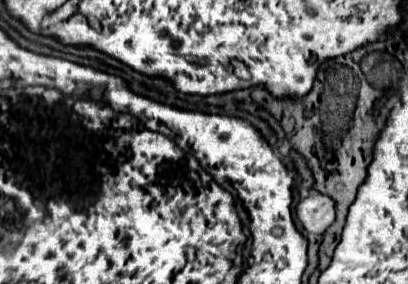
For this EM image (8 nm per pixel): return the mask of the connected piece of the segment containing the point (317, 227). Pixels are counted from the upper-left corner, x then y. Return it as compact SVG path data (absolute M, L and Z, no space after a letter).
M318 192L304 198L298 204L296 212L298 212L304 228L314 234L324 234L324 230L336 220L334 200L326 194L318 194Z

